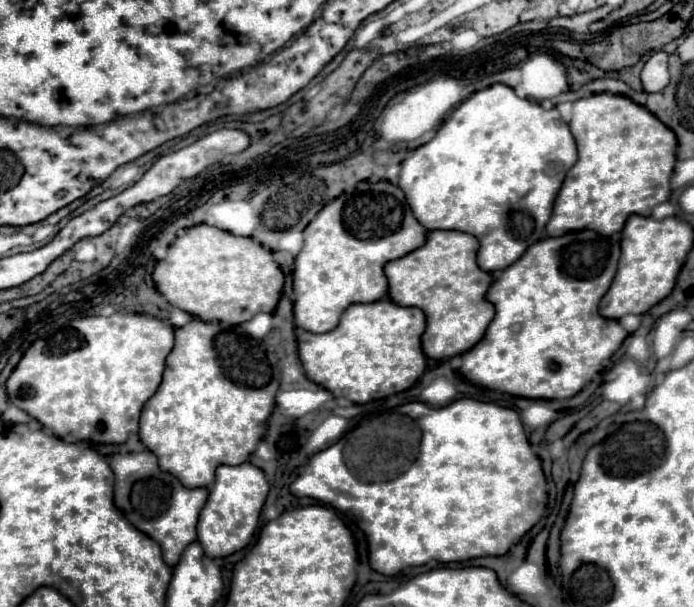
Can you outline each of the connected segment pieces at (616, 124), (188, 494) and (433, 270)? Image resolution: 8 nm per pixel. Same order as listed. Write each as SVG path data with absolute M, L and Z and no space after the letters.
M592 94L574 102L570 132L576 138L578 160L568 170L546 224L548 236L572 230L594 230L612 236L630 214L650 216L652 208L670 196L670 176L676 162L676 136L644 106L618 94Z
M150 450L136 454L110 456L110 468L114 472L114 504L120 512L144 534L162 546L162 558L168 566L176 566L182 550L196 540L198 514L208 498L206 488L184 488L178 478L158 468L158 460Z
M430 230L424 246L402 258L390 260L384 266L388 296L392 290L392 302L398 306L416 306L424 312L426 330L422 334L422 350L432 360L452 358L470 350L482 340L490 320L494 318L494 306L484 298L492 284L492 276L478 268L476 252L478 240L472 234Z

